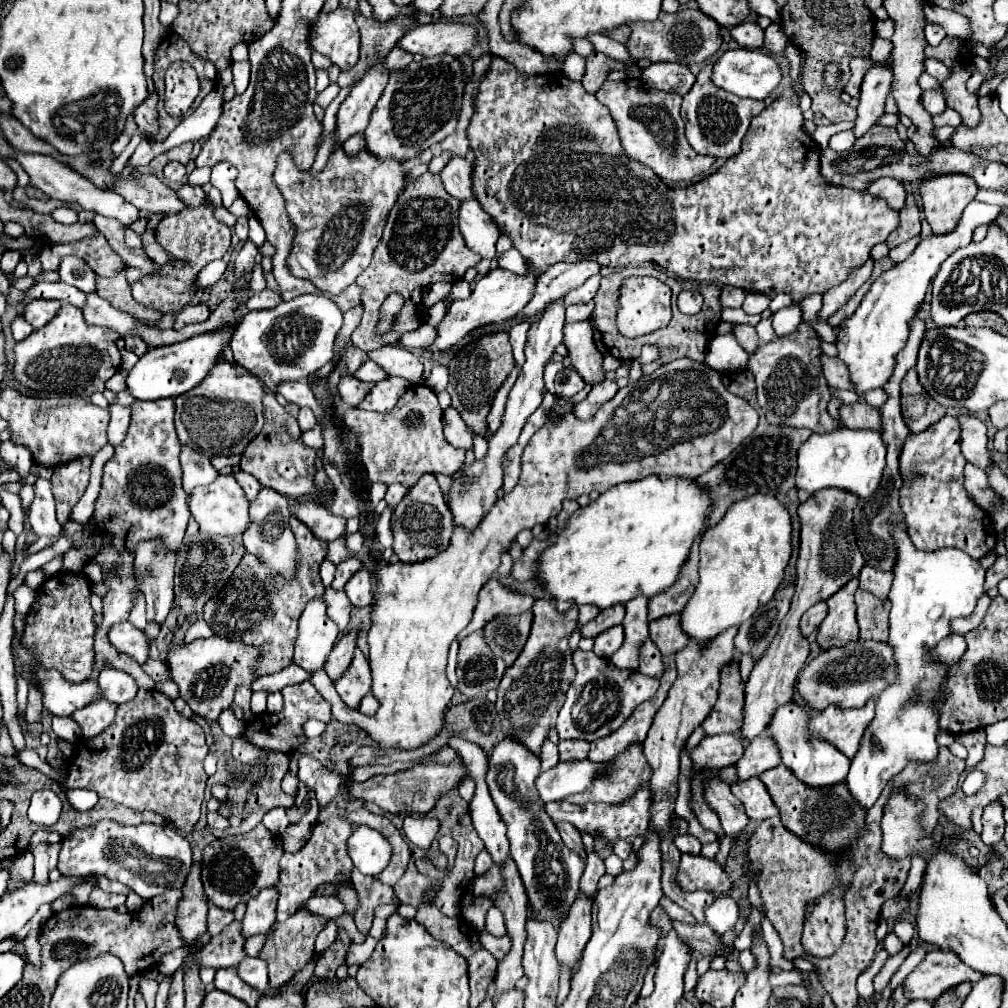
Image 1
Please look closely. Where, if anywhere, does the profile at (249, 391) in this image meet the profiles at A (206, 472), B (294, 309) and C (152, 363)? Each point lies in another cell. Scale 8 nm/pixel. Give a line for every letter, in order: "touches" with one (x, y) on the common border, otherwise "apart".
A: touches (196, 450)
B: touches (244, 368)
C: touches (200, 382)

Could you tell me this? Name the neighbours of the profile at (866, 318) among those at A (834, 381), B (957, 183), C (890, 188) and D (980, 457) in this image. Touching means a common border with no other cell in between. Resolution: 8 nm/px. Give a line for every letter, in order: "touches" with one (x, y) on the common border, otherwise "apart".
A: touches (848, 371)
B: touches (956, 224)
C: apart
D: apart

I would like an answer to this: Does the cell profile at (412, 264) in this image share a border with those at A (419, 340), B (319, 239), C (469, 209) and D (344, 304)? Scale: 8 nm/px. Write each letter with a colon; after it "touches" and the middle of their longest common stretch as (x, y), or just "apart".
A: touches (408, 332)
B: touches (381, 233)
C: touches (463, 237)
D: touches (361, 293)

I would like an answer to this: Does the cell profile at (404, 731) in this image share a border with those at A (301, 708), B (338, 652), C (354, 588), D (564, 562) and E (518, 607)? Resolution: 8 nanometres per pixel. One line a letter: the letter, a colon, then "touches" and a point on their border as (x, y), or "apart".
A: touches (322, 697)
B: touches (327, 675)
C: touches (372, 584)
D: touches (649, 475)
E: touches (475, 605)

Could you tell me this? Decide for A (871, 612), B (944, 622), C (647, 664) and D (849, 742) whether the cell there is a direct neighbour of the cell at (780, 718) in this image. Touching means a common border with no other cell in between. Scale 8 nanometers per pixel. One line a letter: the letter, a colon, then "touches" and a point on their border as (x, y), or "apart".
A: apart
B: touches (848, 770)
C: apart
D: touches (825, 741)

